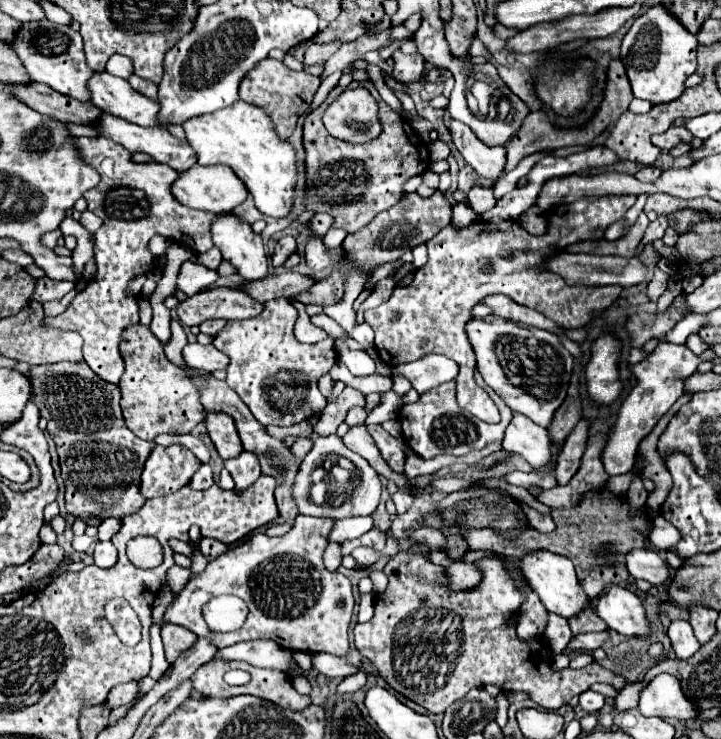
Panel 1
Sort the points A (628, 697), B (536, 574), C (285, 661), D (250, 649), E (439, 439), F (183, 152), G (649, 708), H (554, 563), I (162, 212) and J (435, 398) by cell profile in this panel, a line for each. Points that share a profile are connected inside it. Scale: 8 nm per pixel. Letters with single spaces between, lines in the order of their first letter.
A
B H
C D
E J
F
G
I

